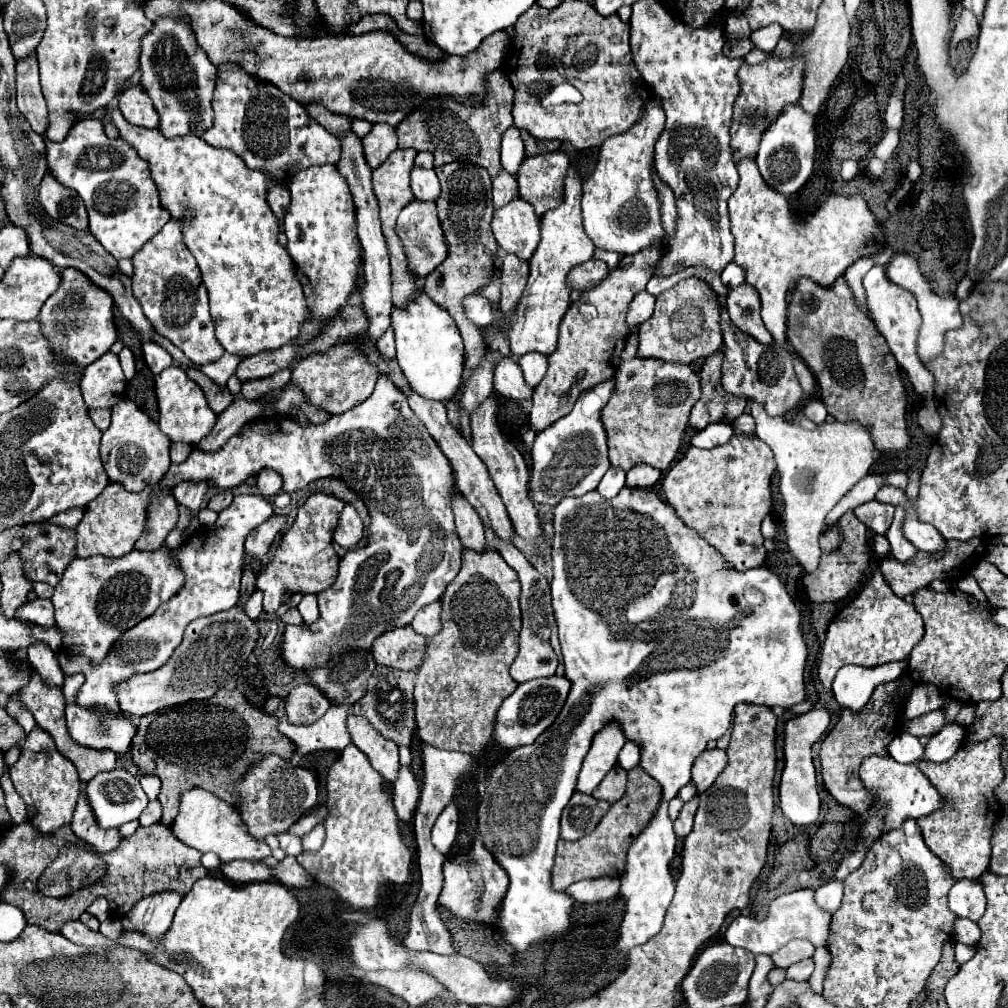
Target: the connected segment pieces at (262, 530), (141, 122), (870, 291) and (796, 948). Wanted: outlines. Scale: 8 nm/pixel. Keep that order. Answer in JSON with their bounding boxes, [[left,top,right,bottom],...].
[[246,515,286,559],[118,85,158,129],[864,265,936,399],[772,939,816,969]]

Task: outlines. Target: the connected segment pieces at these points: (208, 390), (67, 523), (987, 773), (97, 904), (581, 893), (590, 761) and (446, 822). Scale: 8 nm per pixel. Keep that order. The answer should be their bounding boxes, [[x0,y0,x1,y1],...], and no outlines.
[[186,369,236,415],[48,509,84,529],[920,737,1004,879],[86,897,108,921],[566,877,620,903],[578,723,626,795],[432,801,458,855]]

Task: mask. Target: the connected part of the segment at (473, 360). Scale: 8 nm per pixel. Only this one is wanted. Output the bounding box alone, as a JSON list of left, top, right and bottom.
[424,163,498,403]

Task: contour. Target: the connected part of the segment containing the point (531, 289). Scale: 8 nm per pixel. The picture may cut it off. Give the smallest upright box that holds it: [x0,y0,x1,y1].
[506,165,594,357]

